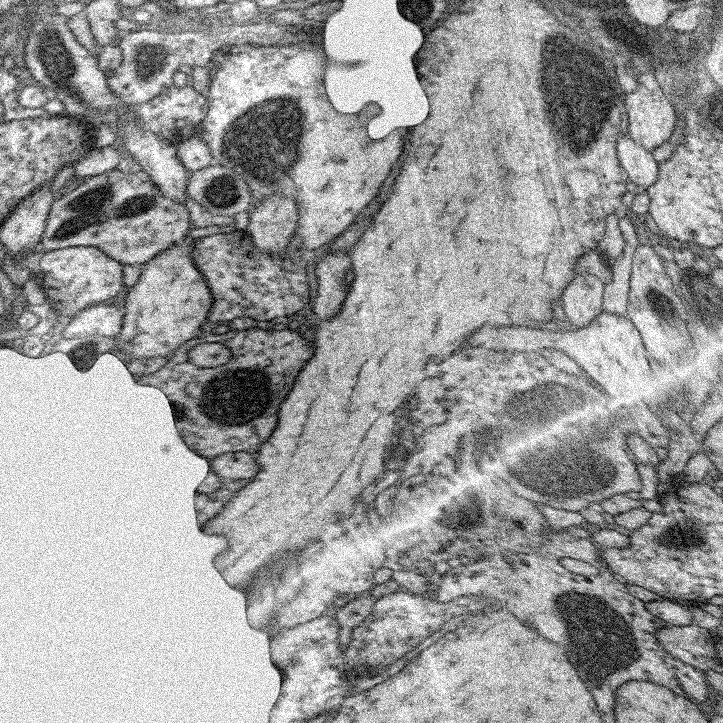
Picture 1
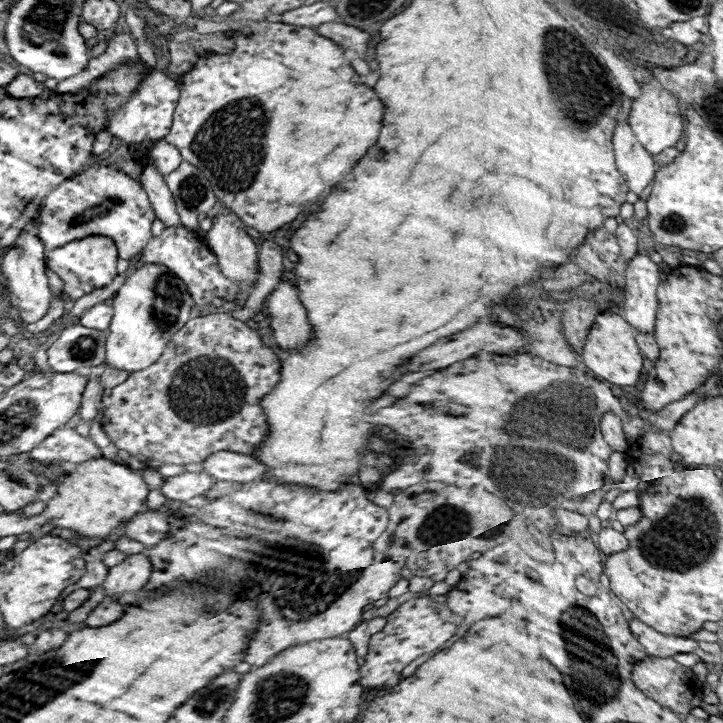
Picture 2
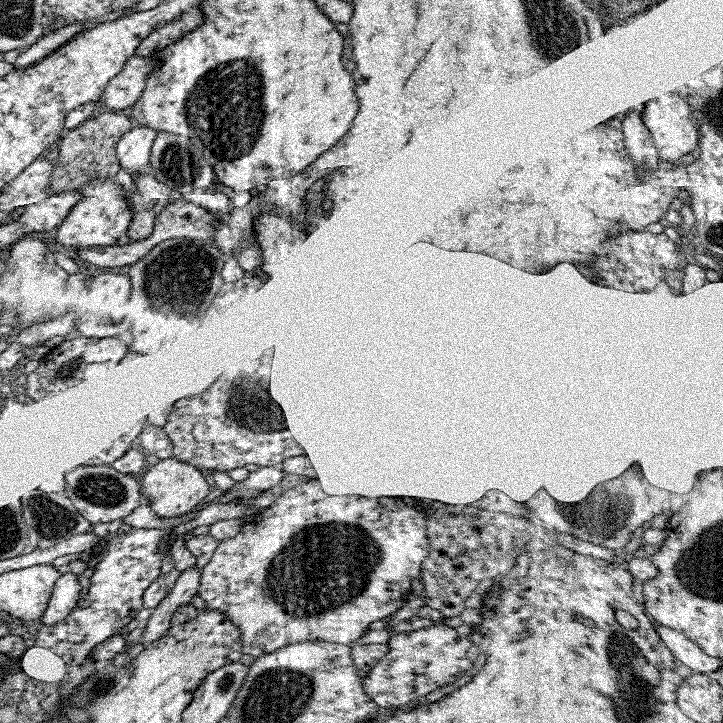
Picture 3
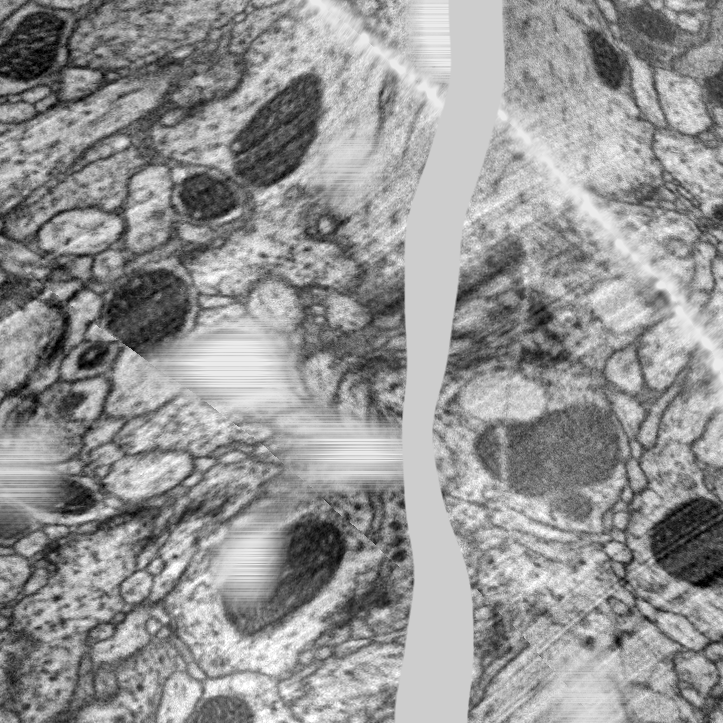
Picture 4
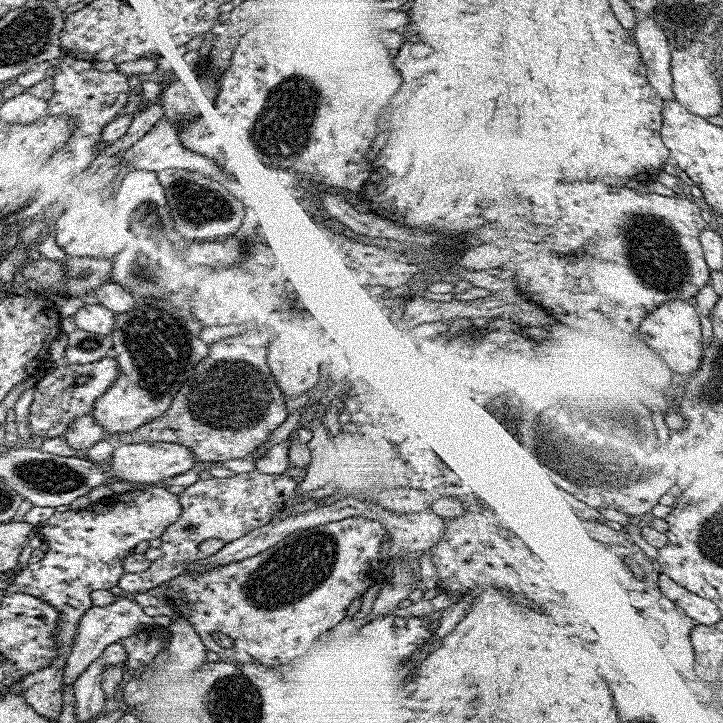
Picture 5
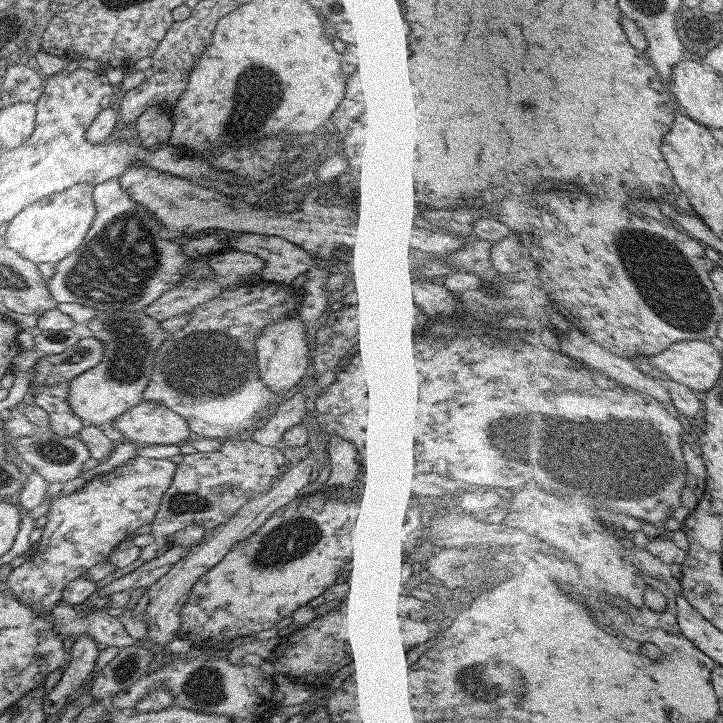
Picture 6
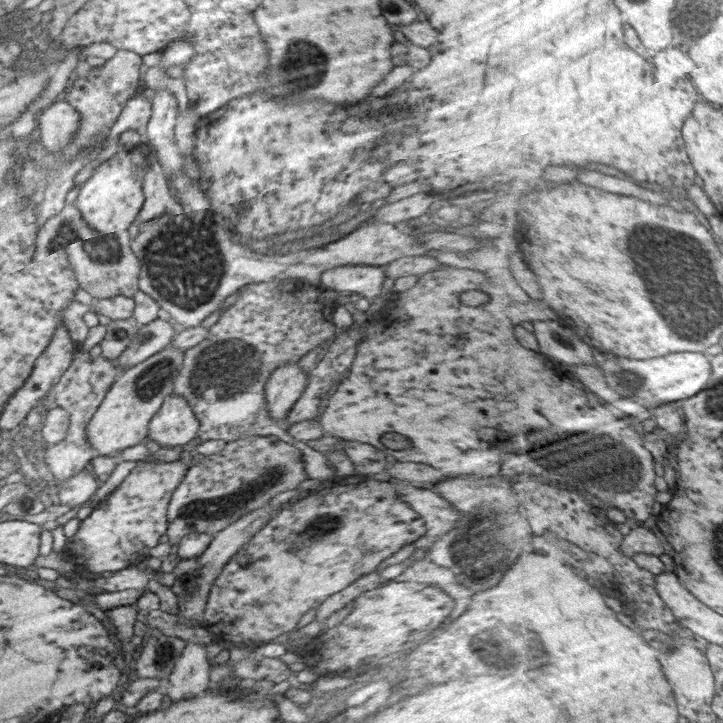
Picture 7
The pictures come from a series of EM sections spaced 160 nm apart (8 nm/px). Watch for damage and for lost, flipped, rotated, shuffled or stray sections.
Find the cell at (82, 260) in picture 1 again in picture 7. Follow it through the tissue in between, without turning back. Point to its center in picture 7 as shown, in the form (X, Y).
(110, 201)

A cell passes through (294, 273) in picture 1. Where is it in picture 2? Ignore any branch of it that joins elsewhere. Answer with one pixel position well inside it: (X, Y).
(186, 252)

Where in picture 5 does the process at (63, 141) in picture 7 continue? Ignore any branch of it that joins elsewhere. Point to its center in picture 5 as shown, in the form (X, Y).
(21, 109)

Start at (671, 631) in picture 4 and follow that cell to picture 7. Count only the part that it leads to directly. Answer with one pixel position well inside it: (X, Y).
(709, 624)

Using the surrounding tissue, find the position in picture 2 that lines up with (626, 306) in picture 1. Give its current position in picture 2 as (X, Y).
(614, 305)

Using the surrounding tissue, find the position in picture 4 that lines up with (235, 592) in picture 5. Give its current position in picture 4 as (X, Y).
(222, 603)

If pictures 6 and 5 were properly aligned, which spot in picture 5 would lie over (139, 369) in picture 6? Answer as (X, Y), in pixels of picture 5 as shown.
(160, 390)

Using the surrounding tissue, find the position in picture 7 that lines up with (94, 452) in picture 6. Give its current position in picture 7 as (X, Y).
(107, 469)

